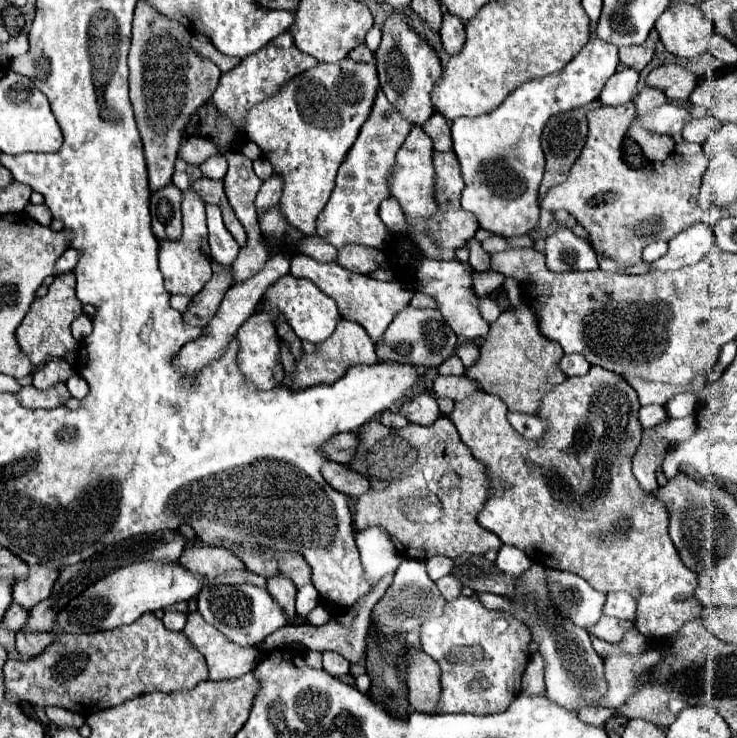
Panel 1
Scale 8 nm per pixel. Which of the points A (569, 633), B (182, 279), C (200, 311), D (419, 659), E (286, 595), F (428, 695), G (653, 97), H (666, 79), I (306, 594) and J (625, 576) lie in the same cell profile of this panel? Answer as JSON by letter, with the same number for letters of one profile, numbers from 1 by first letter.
{"A":1,"B":2,"C":3,"D":4,"E":5,"F":4,"G":6,"H":7,"I":8,"J":9}

